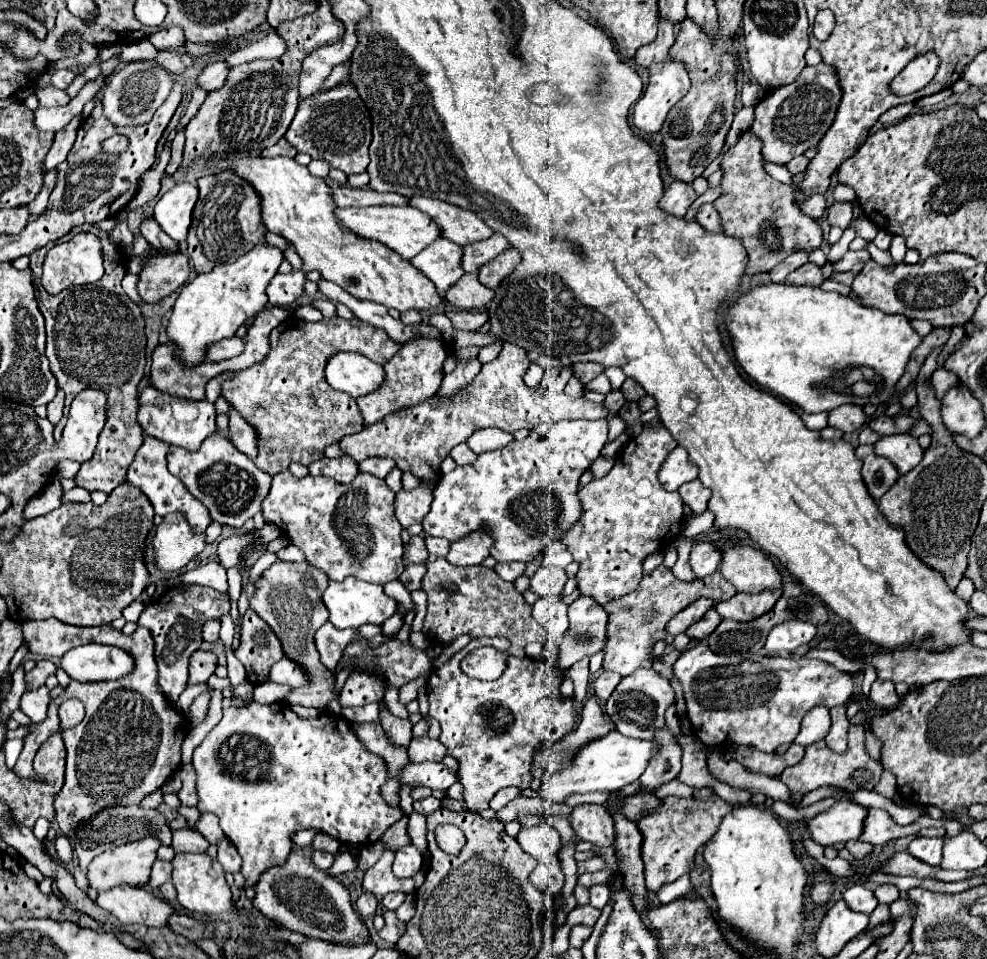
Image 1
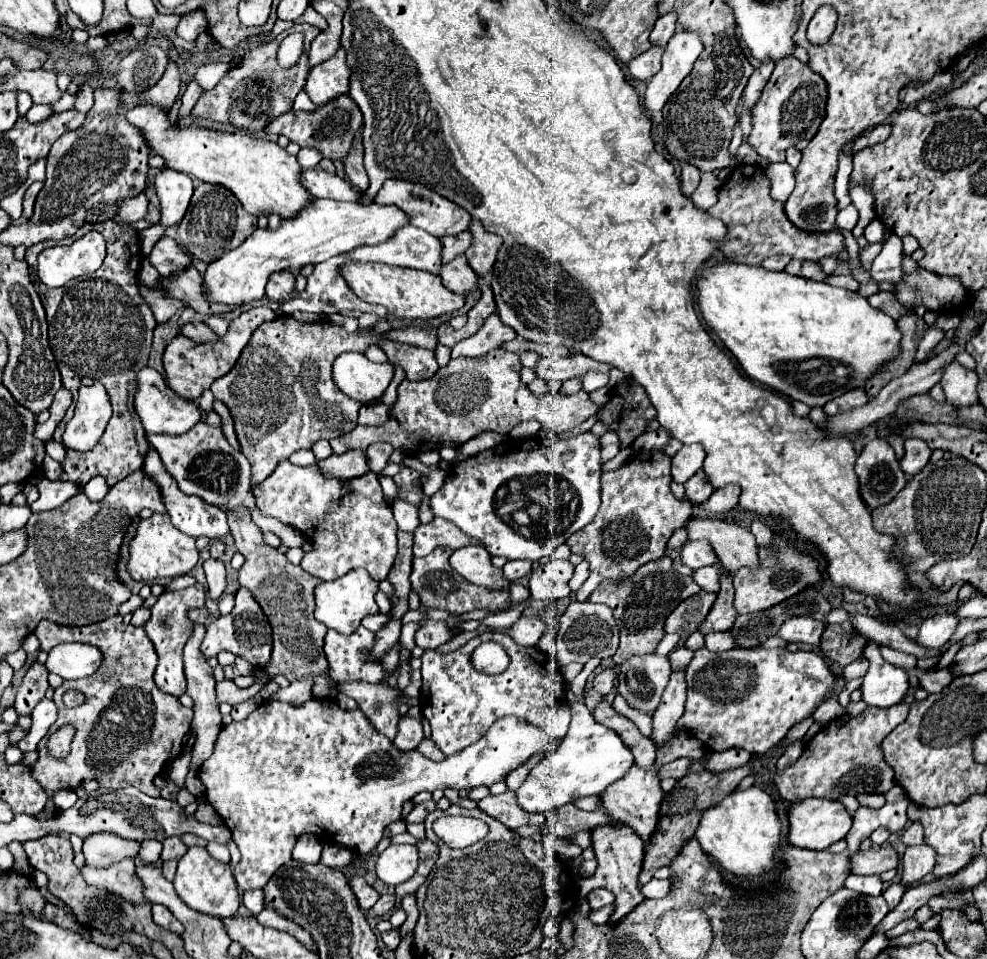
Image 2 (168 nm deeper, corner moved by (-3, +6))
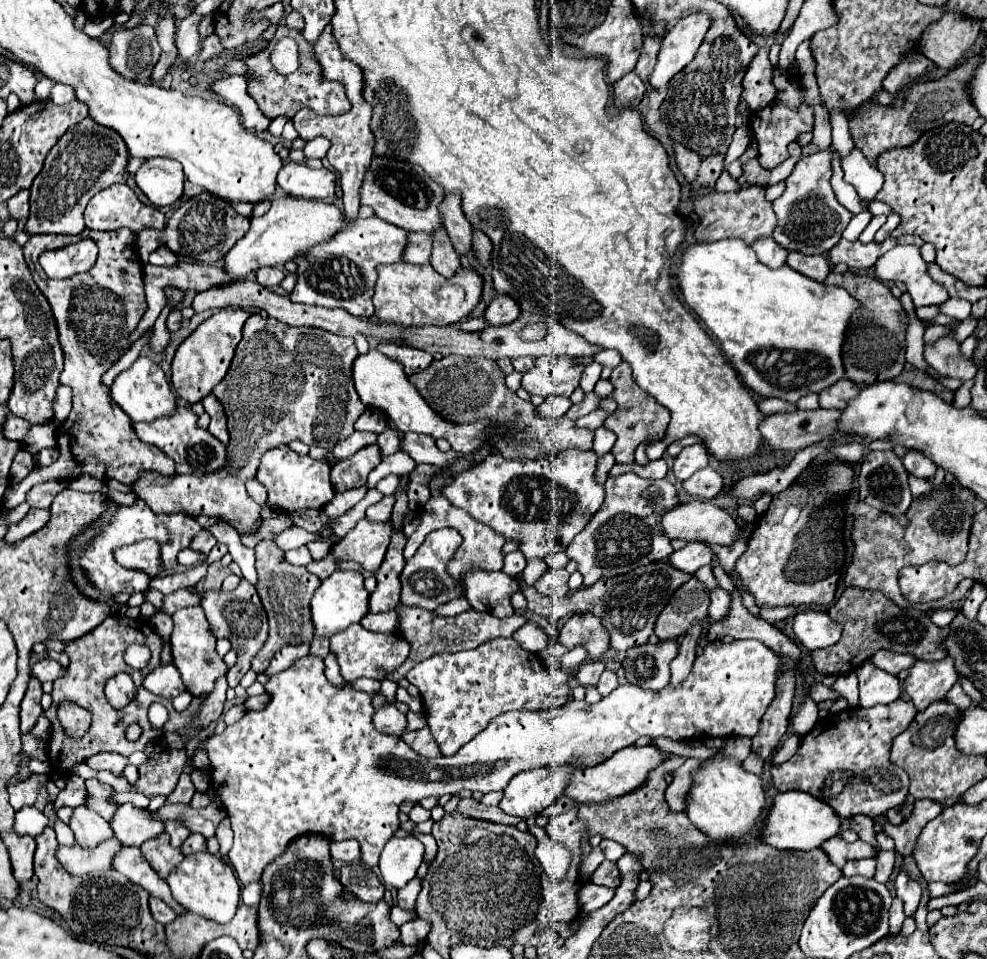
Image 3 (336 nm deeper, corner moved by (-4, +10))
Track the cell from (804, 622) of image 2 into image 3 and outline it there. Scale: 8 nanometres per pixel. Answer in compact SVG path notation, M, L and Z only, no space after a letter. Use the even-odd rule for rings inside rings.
M803 610L793 618L795 638L809 650L827 648L841 638L843 626L833 622L827 612L821 610Z

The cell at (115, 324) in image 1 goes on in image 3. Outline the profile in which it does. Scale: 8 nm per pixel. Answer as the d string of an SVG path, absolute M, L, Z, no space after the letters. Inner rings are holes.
M119 228L113 232L85 230L79 236L39 234L31 236L23 246L25 260L33 272L33 280L51 304L59 344L65 356L65 370L61 372L61 384L73 388L73 410L69 418L57 428L57 448L59 458L47 466L33 470L23 482L11 484L5 494L5 506L15 508L25 502L27 492L35 484L43 482L63 482L79 476L93 476L107 480L109 476L121 484L131 484L139 470L159 470L159 474L175 474L175 462L167 458L157 446L145 444L137 438L131 418L113 402L109 386L103 386L101 376L119 362L119 358L129 350L129 336L135 332L139 320L147 312L145 292L143 292L143 264L135 250L135 234L129 228ZM75 238L93 238L99 244L99 266L89 270L89 274L75 274L65 280L45 278L39 266L39 254L45 250L63 248Z

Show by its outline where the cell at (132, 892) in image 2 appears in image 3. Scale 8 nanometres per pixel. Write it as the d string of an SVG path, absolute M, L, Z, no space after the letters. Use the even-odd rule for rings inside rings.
M119 840L103 842L95 850L83 850L81 846L59 846L57 858L69 874L85 876L89 872L107 872L113 870L113 860L121 852L123 844Z

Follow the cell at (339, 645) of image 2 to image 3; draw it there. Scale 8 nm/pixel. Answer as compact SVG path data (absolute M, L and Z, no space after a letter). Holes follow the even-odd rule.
M355 624L331 638L331 652L337 656L341 676L347 682L357 680L361 676L373 678L373 680L385 680L387 674L395 672L407 660L409 644L401 634L397 636L393 632L389 632L389 634L371 632L371 630L365 630L361 624Z

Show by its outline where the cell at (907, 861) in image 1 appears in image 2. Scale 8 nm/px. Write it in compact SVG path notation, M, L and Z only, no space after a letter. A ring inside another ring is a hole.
M890 846L858 850L850 856L852 874L882 874L898 866L898 854Z

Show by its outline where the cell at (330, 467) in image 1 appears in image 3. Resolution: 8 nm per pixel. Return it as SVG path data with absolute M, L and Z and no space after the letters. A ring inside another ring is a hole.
M363 446L357 450L351 458L337 460L331 464L331 484L337 492L351 490L357 486L363 486L367 482L369 472L381 462L379 446Z

